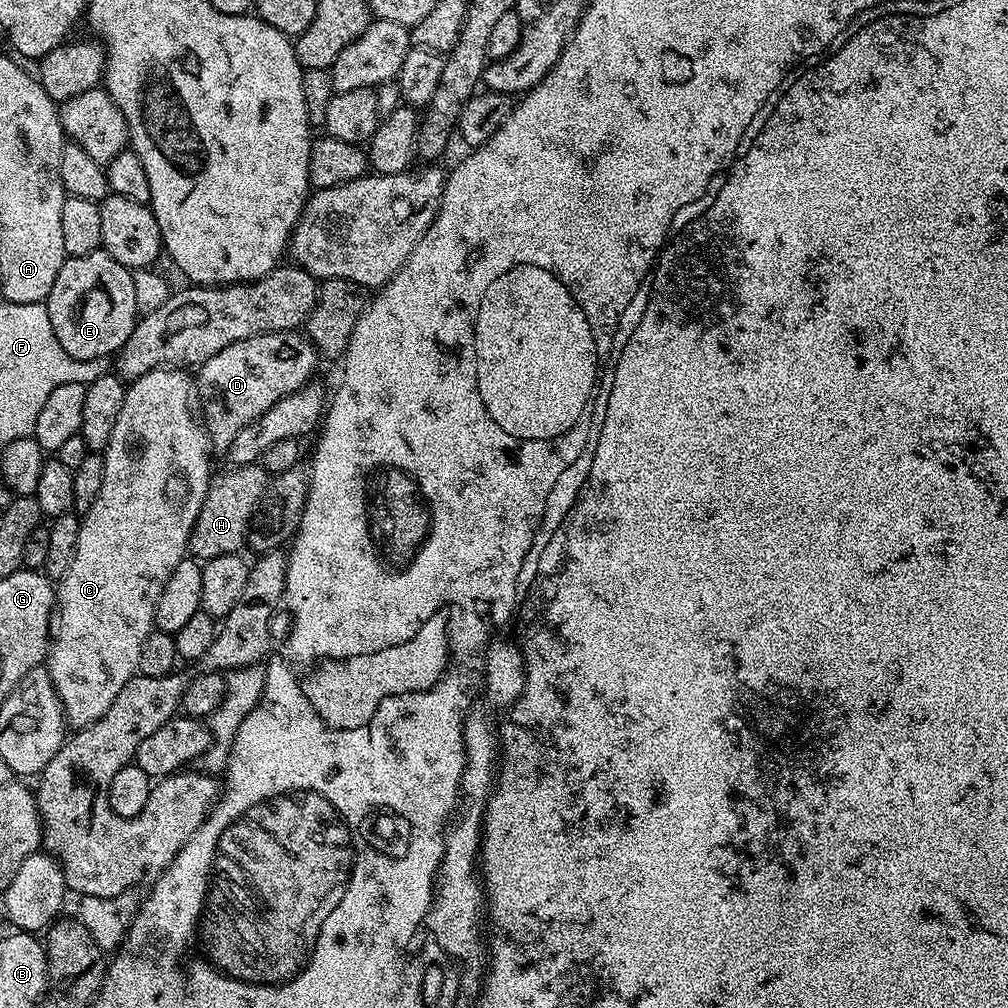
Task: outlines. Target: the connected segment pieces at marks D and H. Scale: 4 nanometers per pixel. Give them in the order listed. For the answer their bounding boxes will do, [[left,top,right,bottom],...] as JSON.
[[194,331,318,450],[188,463,270,562]]

